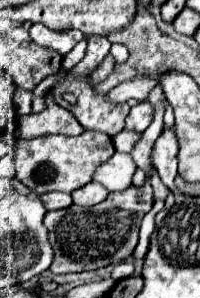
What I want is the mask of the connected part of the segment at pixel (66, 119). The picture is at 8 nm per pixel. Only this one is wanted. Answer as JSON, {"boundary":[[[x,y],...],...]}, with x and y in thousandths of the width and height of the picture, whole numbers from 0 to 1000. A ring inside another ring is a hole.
{"boundary":[[[225,322],[235,369],[195,383],[145,383],[95,396],[95,456],[125,470],[245,456],[245,450],[315,450],[315,456],[395,456],[415,450],[415,423],[355,389],[345,369],[315,369],[275,342],[255,342],[255,322]]]}

